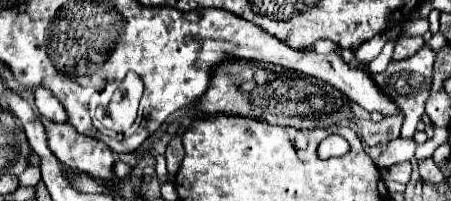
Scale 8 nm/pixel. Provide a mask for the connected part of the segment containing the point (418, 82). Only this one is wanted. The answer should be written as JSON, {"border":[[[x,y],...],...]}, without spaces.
{"border":[[[423,47],[419,53],[415,53],[413,57],[405,59],[405,61],[391,61],[389,67],[379,73],[373,75],[373,79],[377,81],[377,85],[403,109],[405,113],[405,124],[401,128],[401,137],[413,137],[413,133],[417,131],[421,115],[425,113],[425,103],[429,99],[429,89],[433,83],[433,63],[435,63],[435,51],[431,47]]]}

